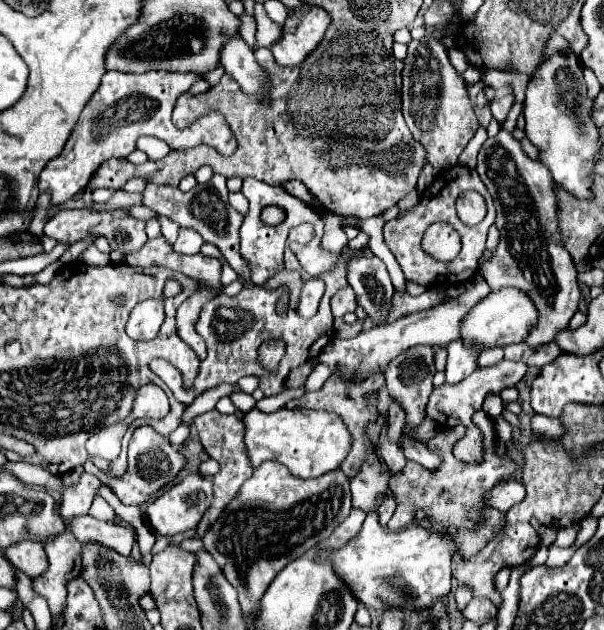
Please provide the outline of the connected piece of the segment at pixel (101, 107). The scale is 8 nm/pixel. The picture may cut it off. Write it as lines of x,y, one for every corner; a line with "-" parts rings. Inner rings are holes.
111,70
101,78
97,92
87,102
71,138
63,152
47,162
39,176
39,190
51,190
53,204
61,204
81,192
93,172
111,158
123,158
133,152
139,136
155,136
167,142
171,148
206,144
214,147
221,155
230,156
237,148
237,142
223,116
210,112
196,121
196,124
179,130
171,122
171,112
181,94
186,93
201,76
193,73
149,70
147,74
121,74

